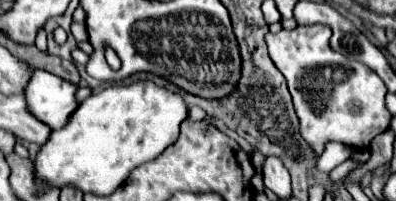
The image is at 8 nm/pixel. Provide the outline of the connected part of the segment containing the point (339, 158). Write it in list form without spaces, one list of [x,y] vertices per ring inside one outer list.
[[[327,143],[325,151],[321,153],[321,157],[317,159],[317,167],[323,173],[329,173],[333,167],[337,167],[339,163],[343,163],[349,157],[351,149],[343,143]]]

